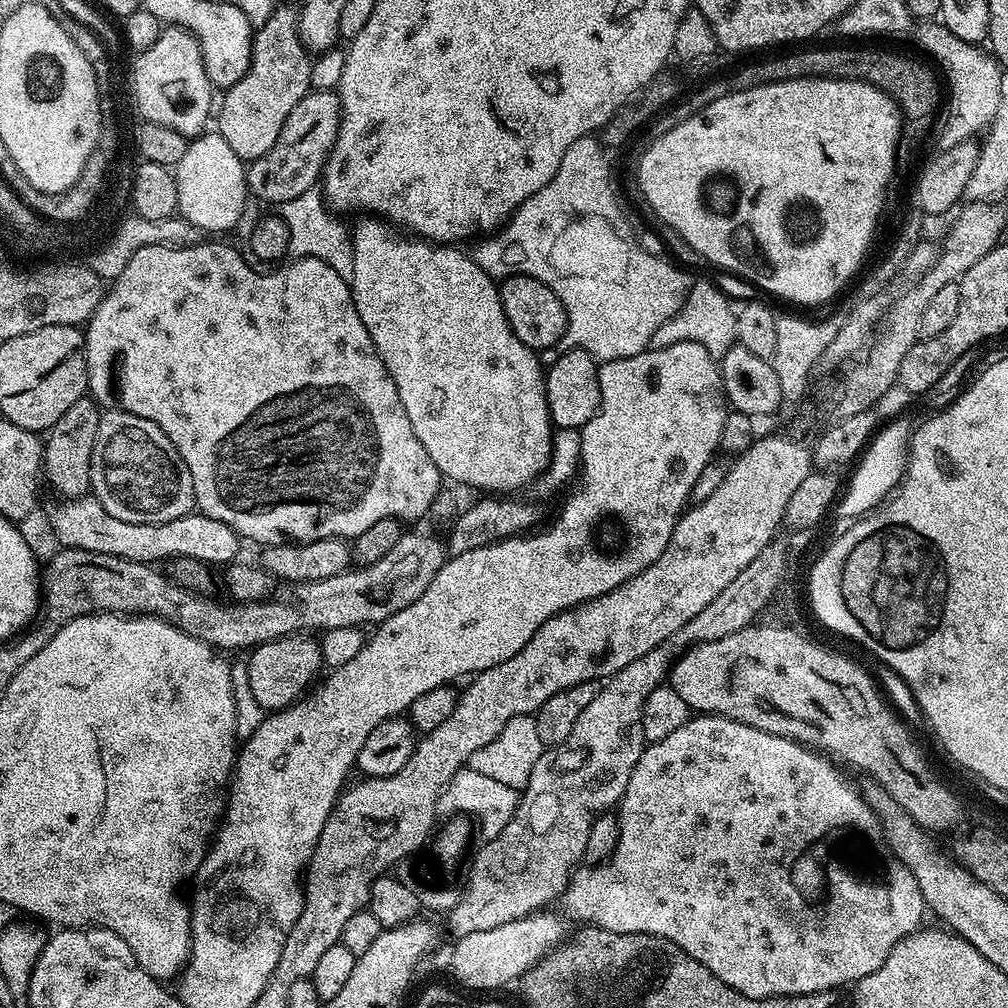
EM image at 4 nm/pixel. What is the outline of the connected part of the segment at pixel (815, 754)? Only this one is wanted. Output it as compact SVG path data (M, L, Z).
M693 715L682 726L678 726L674 734L666 734L666 738L645 747L618 805L618 846L603 864L581 867L571 877L568 887L558 899L559 906L564 907L563 915L569 921L581 920L581 925L618 934L641 932L672 940L674 946L722 978L726 986L746 994L751 1000L761 1000L767 996L831 992L843 989L843 984L855 985L857 980L866 978L866 974L874 974L874 970L886 962L890 950L894 950L902 938L921 927L920 919L926 916L926 909L922 890L918 890L914 874L910 874L904 864L891 862L875 872L872 868L863 868L856 861L863 854L864 847L871 842L872 835L875 832L877 835L881 827L880 817L864 800L863 791L859 787L856 789L835 766L827 755L797 741L787 740L784 736L775 736L725 716Z

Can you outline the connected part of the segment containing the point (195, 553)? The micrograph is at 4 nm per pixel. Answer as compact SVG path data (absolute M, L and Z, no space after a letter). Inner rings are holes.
M95 498L67 501L52 516L52 532L65 548L77 548L94 554L110 554L134 562L155 565L156 560L189 556L209 566L227 566L237 559L241 537L226 522L218 522L203 514L189 514L165 524L127 524L114 518Z

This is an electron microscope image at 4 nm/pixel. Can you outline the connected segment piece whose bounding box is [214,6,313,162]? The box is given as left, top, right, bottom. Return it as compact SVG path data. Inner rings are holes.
M295 7L275 8L266 22L255 29L252 38L252 57L248 73L234 86L223 89L218 100L218 111L214 116L215 131L238 154L238 158L251 162L262 158L286 123L286 118L298 102L312 88L310 66L313 57L300 37L298 12ZM220 112L220 113L219 113Z

